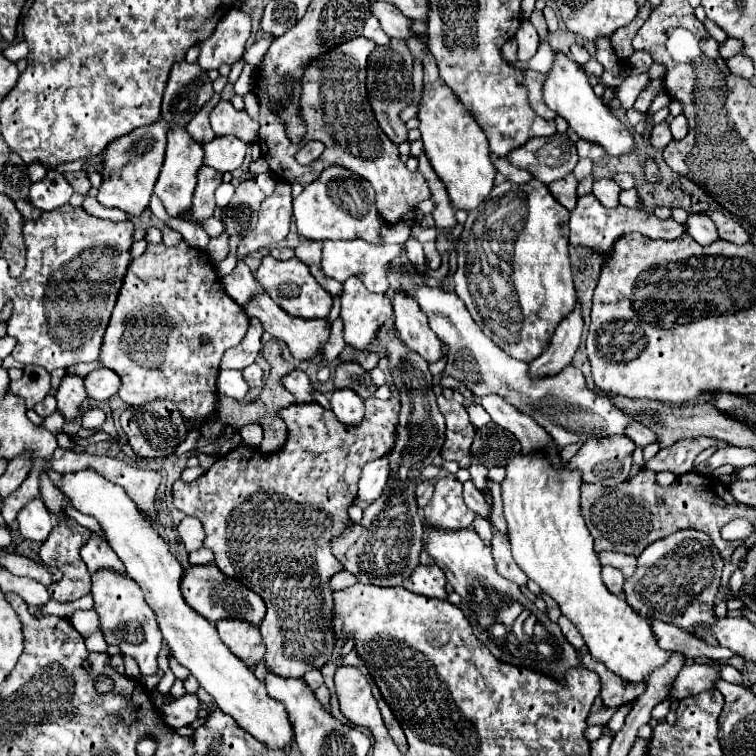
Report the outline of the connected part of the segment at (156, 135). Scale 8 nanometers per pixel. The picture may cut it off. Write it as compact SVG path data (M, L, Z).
M157 120L149 126L141 126L121 138L115 138L103 150L103 184L99 186L97 200L105 208L119 208L129 216L139 216L147 206L153 194L153 186L161 172L163 152L165 152L165 136L169 124L165 120Z

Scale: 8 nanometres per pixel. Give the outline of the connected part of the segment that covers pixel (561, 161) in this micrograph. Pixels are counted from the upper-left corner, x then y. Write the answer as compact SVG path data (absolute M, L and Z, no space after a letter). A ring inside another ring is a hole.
M553 134L531 138L527 144L509 152L507 160L529 170L543 184L551 184L573 172L579 158L567 134Z

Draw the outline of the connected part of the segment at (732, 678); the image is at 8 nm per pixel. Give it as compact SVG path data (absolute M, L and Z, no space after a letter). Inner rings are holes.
M722 664L722 679L733 684L743 684L740 672L729 664Z

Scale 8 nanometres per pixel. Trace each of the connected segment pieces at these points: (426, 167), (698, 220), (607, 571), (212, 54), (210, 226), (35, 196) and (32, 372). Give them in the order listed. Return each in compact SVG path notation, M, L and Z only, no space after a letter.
M425 154L419 156L419 172L431 184L431 194L433 194L433 200L437 204L437 208L433 210L433 218L435 218L437 228L455 226L457 224L457 220L455 220L455 208L451 206L451 200L447 196L447 190L443 188L443 182L439 180L439 176L435 176L431 164L427 164L427 156Z
M689 214L687 232L689 232L697 242L701 242L703 246L709 246L709 244L713 244L713 242L719 238L715 224L713 224L709 218L705 218L703 214Z
M605 566L603 568L603 584L607 586L609 592L613 592L613 594L619 596L621 594L623 580L625 580L625 576L617 568L611 568L611 566Z
M231 10L215 28L215 32L201 42L199 66L203 70L219 68L221 64L235 64L243 52L251 34L251 18L241 10Z
M211 218L211 220L207 220L207 222L203 222L203 230L211 236L211 238L217 238L217 236L221 236L223 234L223 224L217 220L217 218Z
M49 170L47 176L35 184L31 184L29 204L39 210L55 210L69 202L73 194L71 184L57 170Z
M25 366L23 378L17 382L11 382L9 392L23 398L27 408L33 408L37 402L41 402L51 392L47 370L39 366Z

